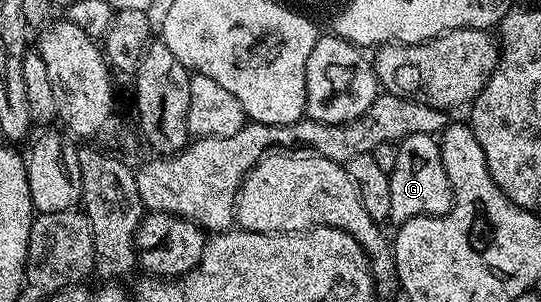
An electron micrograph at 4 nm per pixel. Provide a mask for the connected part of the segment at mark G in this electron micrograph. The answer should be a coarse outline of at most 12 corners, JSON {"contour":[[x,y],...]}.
{"contour":[[439,139],[395,145],[388,220],[445,216],[452,187]]}

